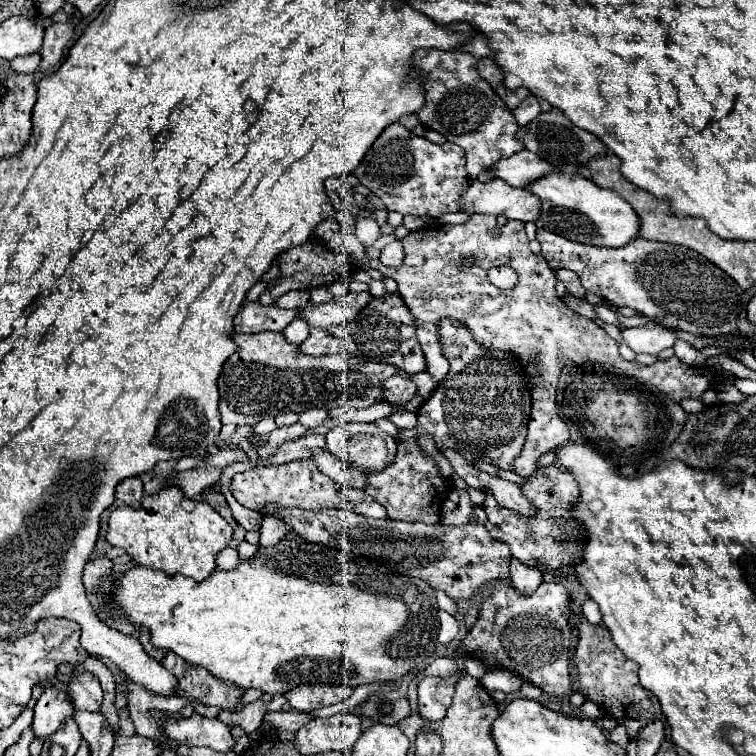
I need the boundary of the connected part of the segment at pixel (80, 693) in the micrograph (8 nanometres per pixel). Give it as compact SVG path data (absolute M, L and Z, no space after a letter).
M86 670L82 674L76 674L68 684L68 694L74 700L76 710L88 710L88 712L100 710L102 688L94 674L90 674Z

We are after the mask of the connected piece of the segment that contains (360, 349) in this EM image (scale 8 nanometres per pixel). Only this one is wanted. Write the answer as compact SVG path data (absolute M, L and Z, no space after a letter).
M386 292L382 298L372 296L368 306L362 308L354 320L348 320L348 324L312 328L310 336L300 344L300 348L310 356L352 354L352 356L372 360L372 362L394 364L406 370L408 374L418 374L426 368L424 352L416 340L416 322L410 310L406 308L404 300L394 292Z

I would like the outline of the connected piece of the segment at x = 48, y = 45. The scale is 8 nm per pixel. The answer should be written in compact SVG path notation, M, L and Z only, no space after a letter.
M54 24L46 30L44 36L44 44L38 50L38 54L42 56L38 72L56 66L62 60L62 52L66 48L66 44L74 38L74 26L72 24Z

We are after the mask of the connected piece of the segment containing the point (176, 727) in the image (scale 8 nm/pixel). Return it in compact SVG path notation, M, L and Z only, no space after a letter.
M190 716L190 718L168 718L166 720L168 738L186 746L208 746L216 752L228 752L236 746L236 738L230 734L230 726L218 718Z

